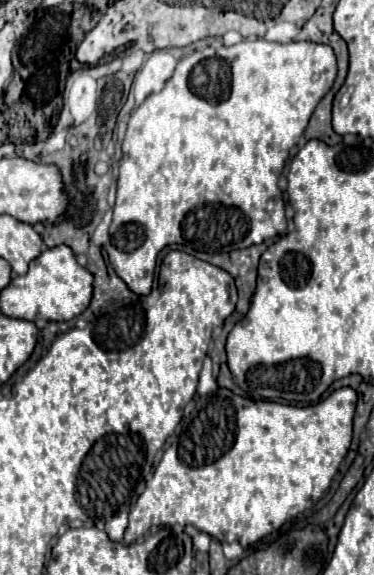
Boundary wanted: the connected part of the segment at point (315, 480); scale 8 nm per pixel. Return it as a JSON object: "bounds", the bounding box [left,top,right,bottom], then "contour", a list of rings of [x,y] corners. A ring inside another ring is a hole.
{"bounds":[125,388,357,546],"contour":[[[217,388],[215,392],[207,394],[207,396],[195,396],[183,410],[183,420],[179,422],[175,434],[167,440],[167,448],[165,454],[153,474],[153,478],[147,482],[143,494],[139,496],[139,500],[135,502],[135,508],[129,512],[129,526],[125,530],[125,542],[131,544],[135,542],[139,536],[143,536],[153,524],[191,524],[211,536],[215,536],[219,542],[239,542],[241,546],[251,546],[255,542],[259,542],[261,538],[265,538],[267,534],[271,534],[273,530],[281,528],[287,520],[291,520],[293,516],[305,512],[307,508],[311,508],[321,494],[329,488],[331,478],[335,476],[335,472],[339,470],[341,460],[345,458],[347,450],[352,440],[353,431],[353,414],[355,414],[355,402],[357,402],[357,392],[353,388],[339,388],[335,392],[331,392],[325,400],[311,404],[311,406],[289,406],[289,404],[279,404],[279,402],[269,402],[269,400],[251,400],[251,398],[241,398],[237,394],[233,394],[227,388]]]}

